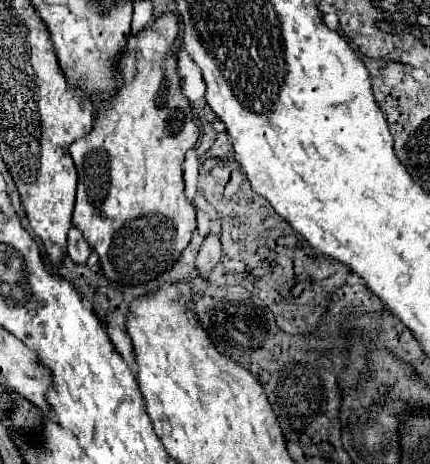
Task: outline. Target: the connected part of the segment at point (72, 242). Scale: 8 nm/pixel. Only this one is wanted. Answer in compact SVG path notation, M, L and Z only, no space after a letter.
M71 227L69 229L69 237L67 237L67 255L71 257L71 261L77 263L77 265L81 265L81 263L87 261L89 253L91 253L91 247L85 241L83 233L79 233L79 229Z

